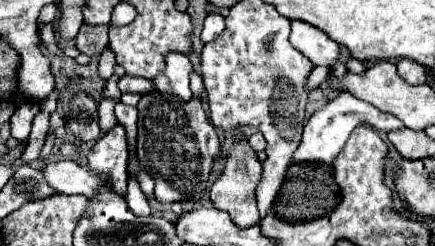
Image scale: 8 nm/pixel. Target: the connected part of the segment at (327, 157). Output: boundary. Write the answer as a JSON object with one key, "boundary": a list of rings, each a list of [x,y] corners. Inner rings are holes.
{"boundary":[[[342,92],[342,94],[338,94],[334,100],[326,102],[320,110],[316,110],[310,116],[310,120],[304,126],[302,142],[300,142],[298,150],[294,152],[294,156],[292,156],[292,162],[324,162],[324,164],[332,164],[336,160],[336,156],[342,152],[348,136],[360,124],[378,126],[378,130],[384,130],[384,132],[404,128],[404,124],[396,116],[390,116],[388,112],[380,112],[372,104],[366,104],[366,102],[358,100],[356,96],[352,96],[348,92]]]}

